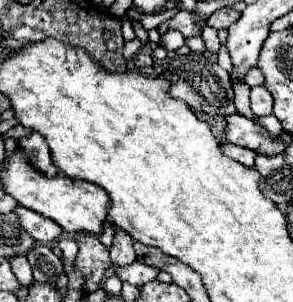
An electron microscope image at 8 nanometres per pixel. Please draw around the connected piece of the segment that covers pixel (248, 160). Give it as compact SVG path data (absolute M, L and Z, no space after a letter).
M224 142L222 146L224 146L224 152L230 154L234 160L238 160L238 162L242 162L246 166L254 166L254 160L256 160L256 154L254 152L246 150L246 148L240 148L236 144L230 144L230 142Z

